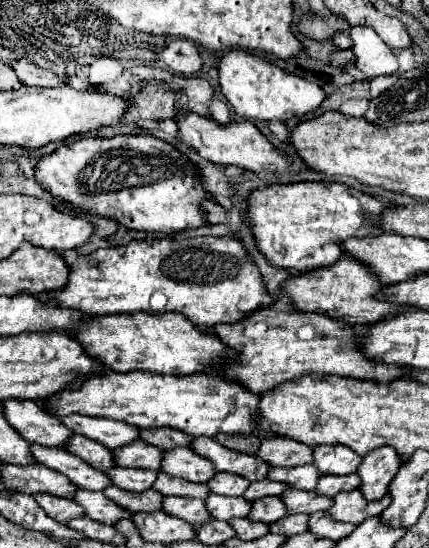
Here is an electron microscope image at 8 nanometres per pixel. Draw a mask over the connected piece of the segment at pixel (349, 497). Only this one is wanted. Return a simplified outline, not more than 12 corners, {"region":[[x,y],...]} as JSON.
{"region":[[359,490],[335,496],[329,512],[335,520],[357,526],[379,516],[391,496],[369,502]]}

